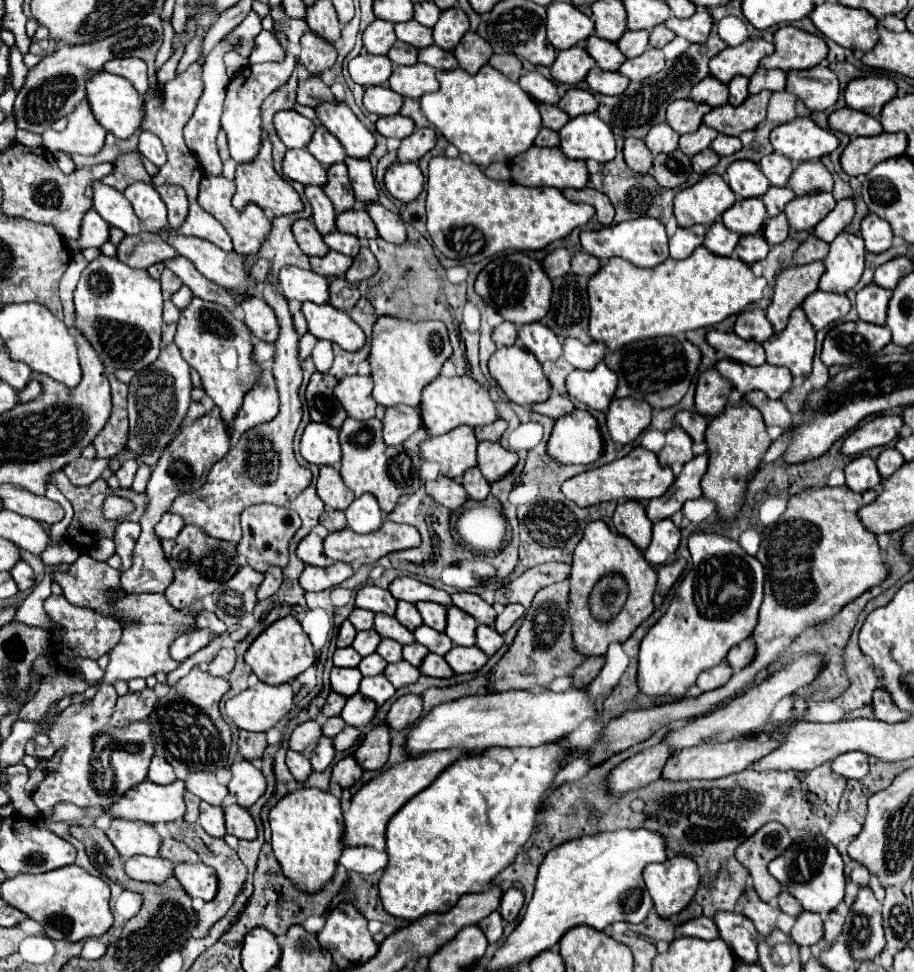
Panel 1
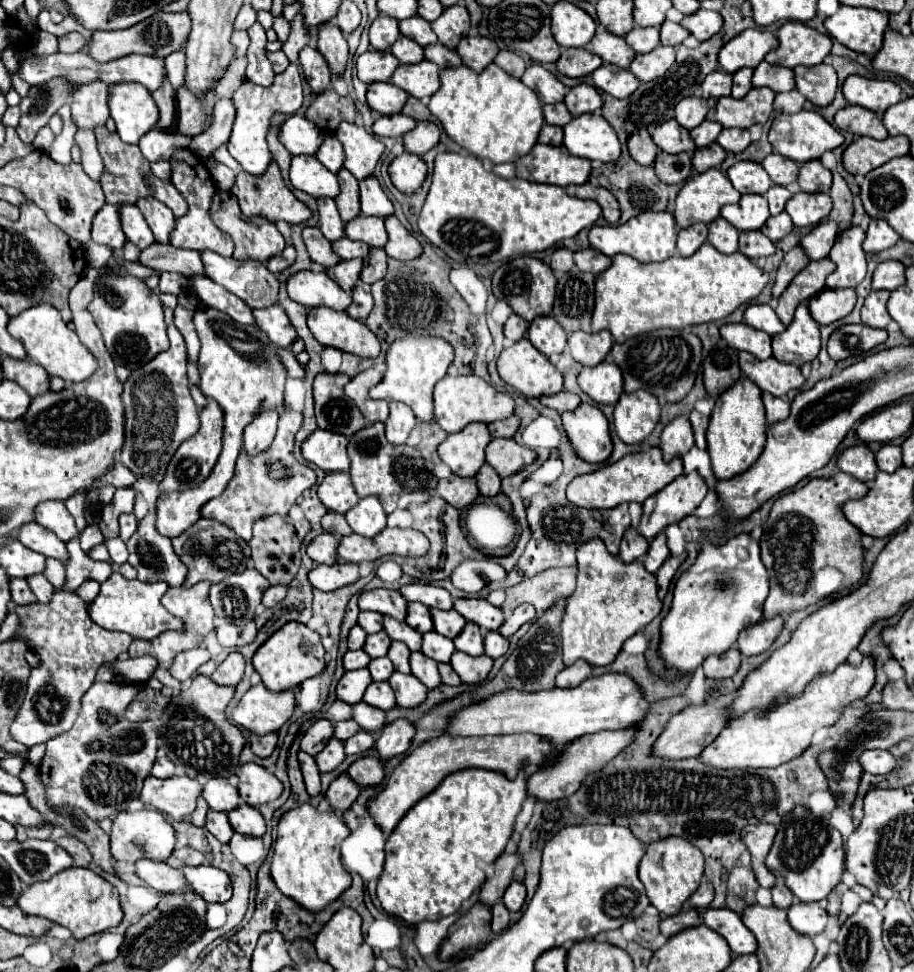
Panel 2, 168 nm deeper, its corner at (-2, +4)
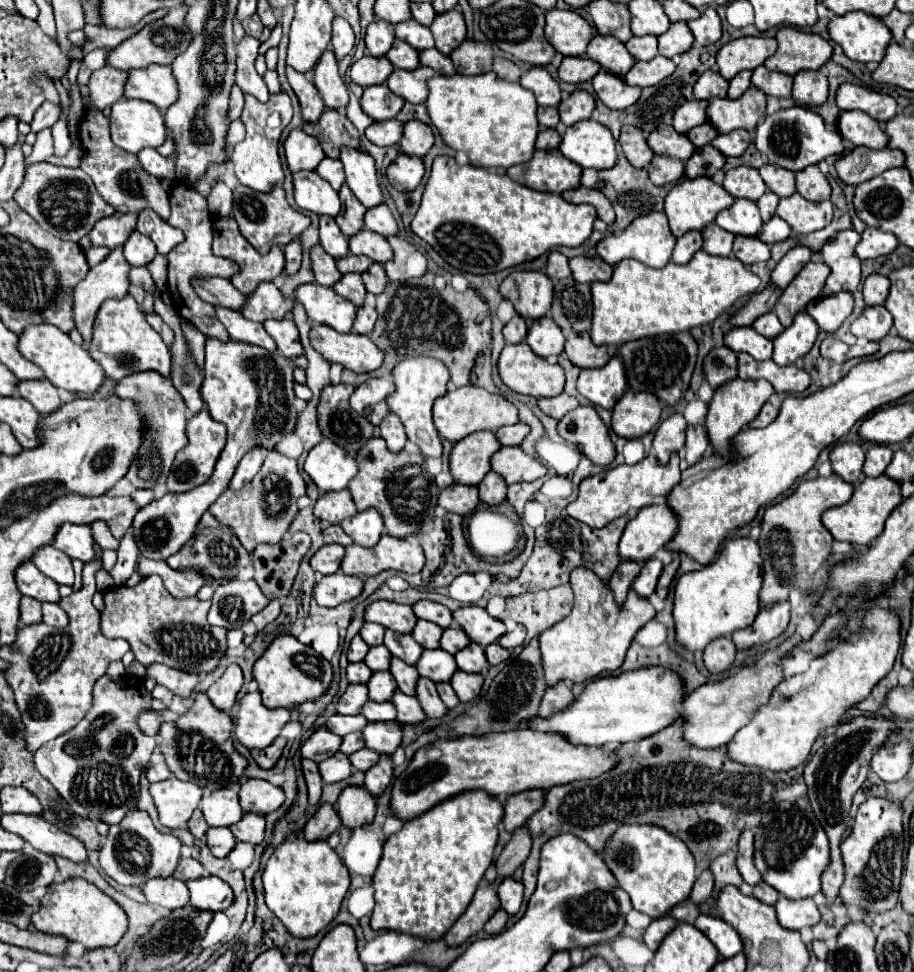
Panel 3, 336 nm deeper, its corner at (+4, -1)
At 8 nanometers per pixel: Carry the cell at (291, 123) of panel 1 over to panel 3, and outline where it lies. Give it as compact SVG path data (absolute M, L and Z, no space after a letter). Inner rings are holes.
M292 129L288 139L284 141L284 151L286 151L286 161L290 171L300 171L300 169L316 169L318 163L326 157L320 141L316 137L304 133L302 129Z

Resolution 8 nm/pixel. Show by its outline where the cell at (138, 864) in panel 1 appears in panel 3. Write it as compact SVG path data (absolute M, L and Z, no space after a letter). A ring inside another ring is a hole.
M152 877L142 885L142 891L150 903L156 903L168 911L188 905L188 887L174 877Z

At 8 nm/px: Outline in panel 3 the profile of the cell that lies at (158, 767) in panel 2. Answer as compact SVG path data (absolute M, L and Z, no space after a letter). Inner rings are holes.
M158 763L158 765L150 765L148 769L146 769L146 779L150 781L150 783L156 783L156 781L164 781L164 779L168 779L172 773L170 773L170 769L168 769L168 765L166 763Z

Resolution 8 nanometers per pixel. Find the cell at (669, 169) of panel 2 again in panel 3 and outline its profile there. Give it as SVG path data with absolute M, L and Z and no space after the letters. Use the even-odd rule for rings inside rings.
M654 155L650 163L650 181L654 185L668 185L668 183L678 183L684 175L684 163L672 157L664 155Z

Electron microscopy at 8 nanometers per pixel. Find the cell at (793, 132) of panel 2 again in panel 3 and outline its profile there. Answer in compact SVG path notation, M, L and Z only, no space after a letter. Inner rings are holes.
M790 107L780 109L774 115L768 115L758 127L756 127L756 147L760 153L768 157L770 163L780 165L790 171L802 171L808 165L816 165L818 161L840 155L844 151L842 137L836 131L828 131L824 125L824 119L818 113L812 113L804 107Z

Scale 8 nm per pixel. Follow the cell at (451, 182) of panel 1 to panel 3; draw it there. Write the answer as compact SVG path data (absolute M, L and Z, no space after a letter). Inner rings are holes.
M456 151L452 157L436 157L432 163L430 177L426 181L426 189L422 195L420 209L412 219L412 231L424 239L444 261L452 267L486 275L496 273L508 267L516 267L524 261L532 261L542 253L554 247L578 247L592 233L592 223L596 219L596 209L592 205L574 205L562 199L562 195L534 191L520 183L514 183L508 175L498 175L497 167L484 169L470 163L464 151Z

